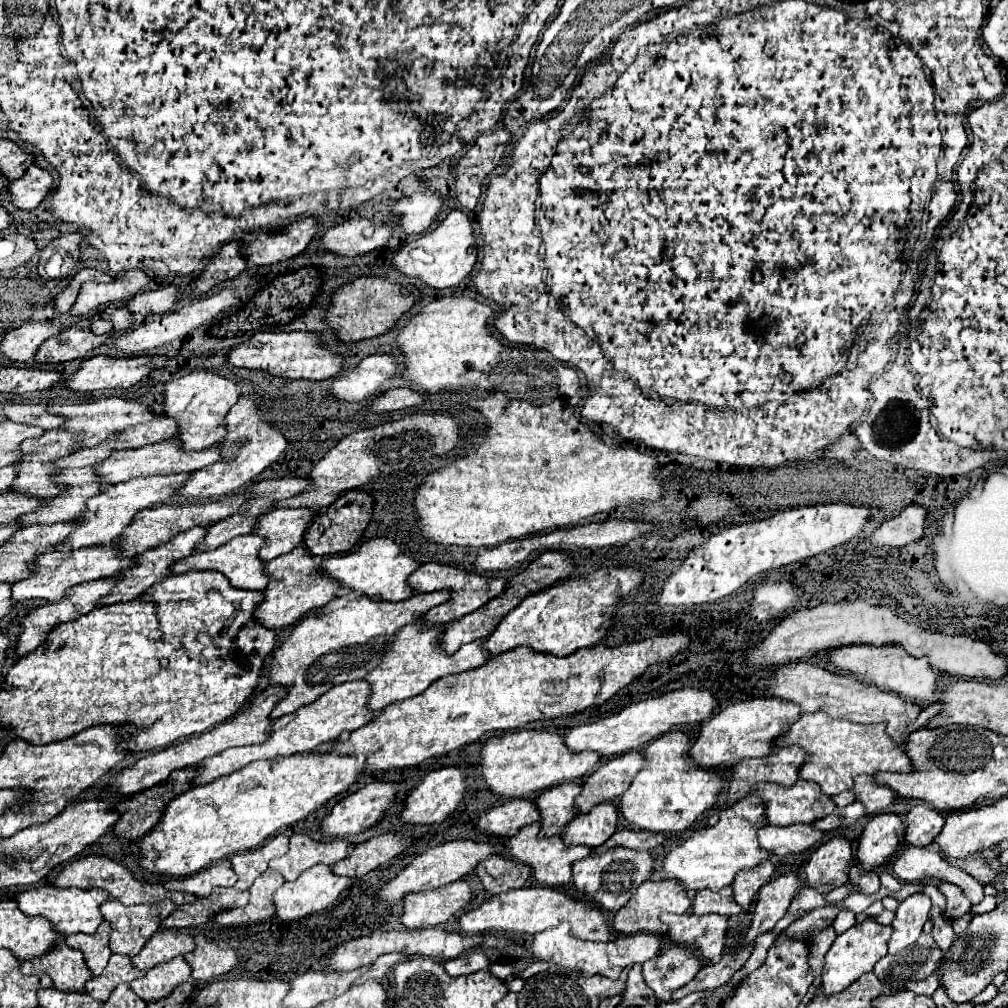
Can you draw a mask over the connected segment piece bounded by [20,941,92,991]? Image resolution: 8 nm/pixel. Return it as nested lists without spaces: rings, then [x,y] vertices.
[[[64,941],[54,945],[46,957],[34,957],[34,961],[24,961],[20,965],[30,965],[32,973],[50,975],[54,987],[62,991],[82,991],[84,983],[92,977],[82,953],[78,949],[70,949]]]

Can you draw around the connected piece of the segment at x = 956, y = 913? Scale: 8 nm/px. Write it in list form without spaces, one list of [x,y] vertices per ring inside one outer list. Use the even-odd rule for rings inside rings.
[[[940,883],[938,889],[940,889],[942,895],[946,897],[946,909],[944,909],[944,913],[946,913],[948,917],[960,917],[960,915],[964,915],[966,911],[970,911],[972,903],[968,901],[968,897],[962,893],[960,887],[956,887],[956,885],[952,885],[952,883]]]

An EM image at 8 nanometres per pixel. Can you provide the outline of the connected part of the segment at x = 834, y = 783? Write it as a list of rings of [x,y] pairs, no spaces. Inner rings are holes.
[[[820,711],[810,715],[804,713],[788,733],[774,741],[774,745],[798,745],[806,749],[806,761],[800,767],[800,779],[818,783],[824,795],[836,795],[852,789],[852,779],[860,773],[874,775],[878,771],[910,771],[908,755],[890,739],[890,735],[886,735],[884,729],[886,725],[858,725]]]

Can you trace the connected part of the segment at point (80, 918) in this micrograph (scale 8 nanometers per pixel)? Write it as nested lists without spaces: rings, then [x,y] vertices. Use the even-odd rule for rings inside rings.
[[[44,885],[44,887],[34,887],[34,889],[18,893],[16,903],[22,913],[46,917],[54,925],[56,933],[60,933],[60,937],[68,937],[70,933],[94,933],[96,931],[96,927],[104,921],[98,907],[102,901],[106,901],[106,897],[110,899],[110,895],[100,889],[78,889],[78,887],[56,889],[56,887]]]

